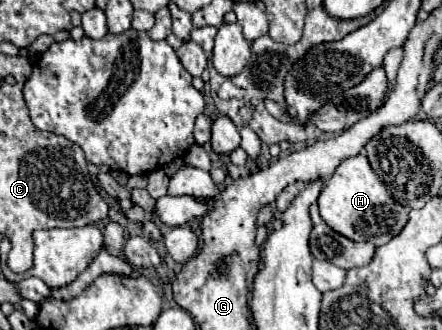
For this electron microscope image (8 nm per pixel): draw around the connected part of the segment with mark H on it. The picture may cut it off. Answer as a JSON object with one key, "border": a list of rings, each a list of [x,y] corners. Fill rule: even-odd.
{"border":[[[365,153],[345,159],[329,181],[325,181],[319,195],[319,213],[323,221],[339,235],[351,241],[367,241],[375,247],[389,243],[407,225],[409,209],[395,201],[379,175],[371,169]]]}

